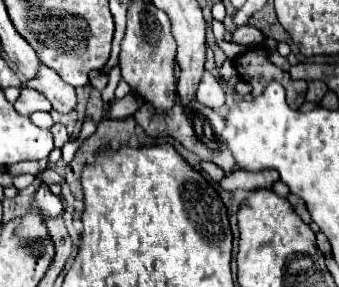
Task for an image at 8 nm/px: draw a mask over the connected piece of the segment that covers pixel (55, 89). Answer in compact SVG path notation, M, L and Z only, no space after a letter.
M40 65L38 75L34 79L27 81L25 86L34 87L40 93L44 93L48 97L48 101L52 103L52 109L56 109L60 113L68 113L76 105L74 87L64 83L60 79L60 75L56 71L52 71L50 67L46 67L46 65Z

